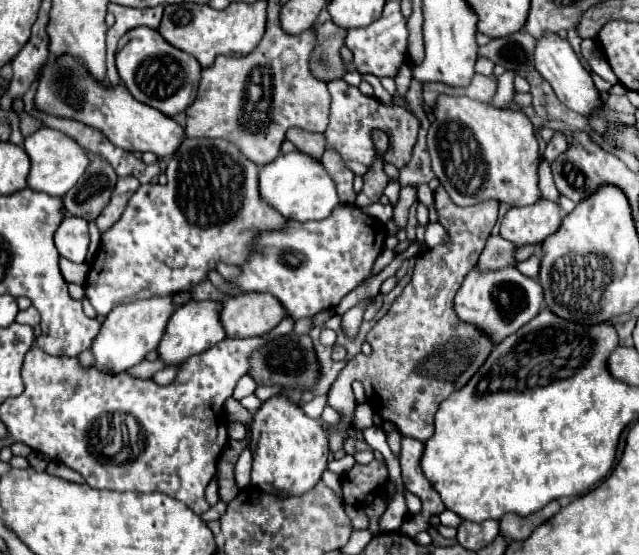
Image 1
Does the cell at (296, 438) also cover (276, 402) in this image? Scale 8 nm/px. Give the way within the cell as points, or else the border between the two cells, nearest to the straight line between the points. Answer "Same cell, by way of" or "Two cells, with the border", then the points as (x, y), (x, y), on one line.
Same cell, by way of (295, 421)

